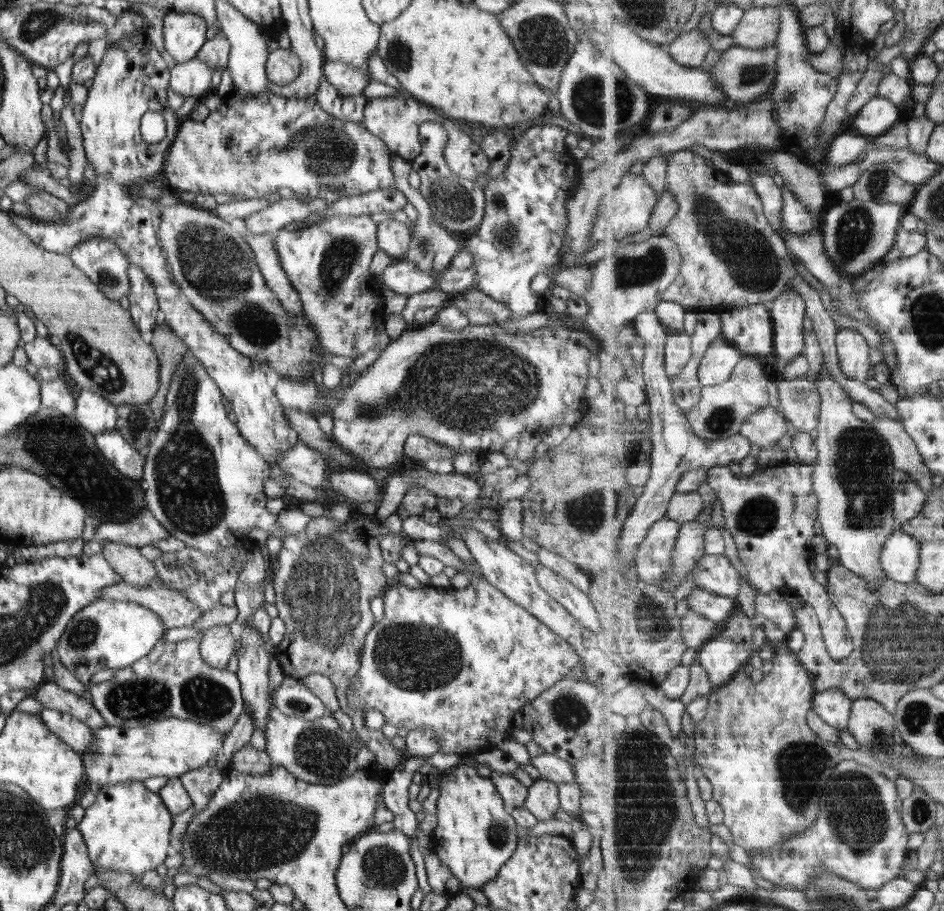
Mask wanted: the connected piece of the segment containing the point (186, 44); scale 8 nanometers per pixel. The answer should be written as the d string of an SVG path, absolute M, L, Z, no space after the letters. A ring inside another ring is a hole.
M169 12L163 18L164 48L177 64L188 62L206 42L204 19L193 12Z

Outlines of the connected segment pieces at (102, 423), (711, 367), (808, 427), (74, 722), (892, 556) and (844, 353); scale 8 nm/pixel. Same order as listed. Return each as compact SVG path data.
M82 389L75 399L75 407L72 414L93 435L114 431L117 421L117 405L112 404L98 393L90 389Z
M724 338L716 340L707 352L701 367L701 379L705 385L716 386L733 378L738 366L745 360L746 352Z
M807 377L783 379L778 389L785 416L794 427L808 432L819 428L824 400L816 382Z
M54 708L42 709L37 715L41 721L53 732L62 742L71 746L75 751L83 754L91 747L93 736L91 728L72 715L61 713Z
M902 528L886 541L885 546L882 563L888 577L902 583L918 582L923 542Z
M843 328L839 332L839 353L842 360L842 368L850 378L868 380L874 360L872 360L872 346L868 344L868 338L852 328Z

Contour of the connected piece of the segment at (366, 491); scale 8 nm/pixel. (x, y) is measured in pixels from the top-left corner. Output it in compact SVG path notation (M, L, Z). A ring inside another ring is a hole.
M328 470L327 480L329 480L329 487L342 495L353 498L359 503L361 502L376 502L377 508L383 501L382 488L374 481L368 472L358 471L331 471ZM382 494L383 496L380 496Z

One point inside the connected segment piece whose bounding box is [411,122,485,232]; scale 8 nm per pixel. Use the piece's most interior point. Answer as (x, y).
(458, 205)

